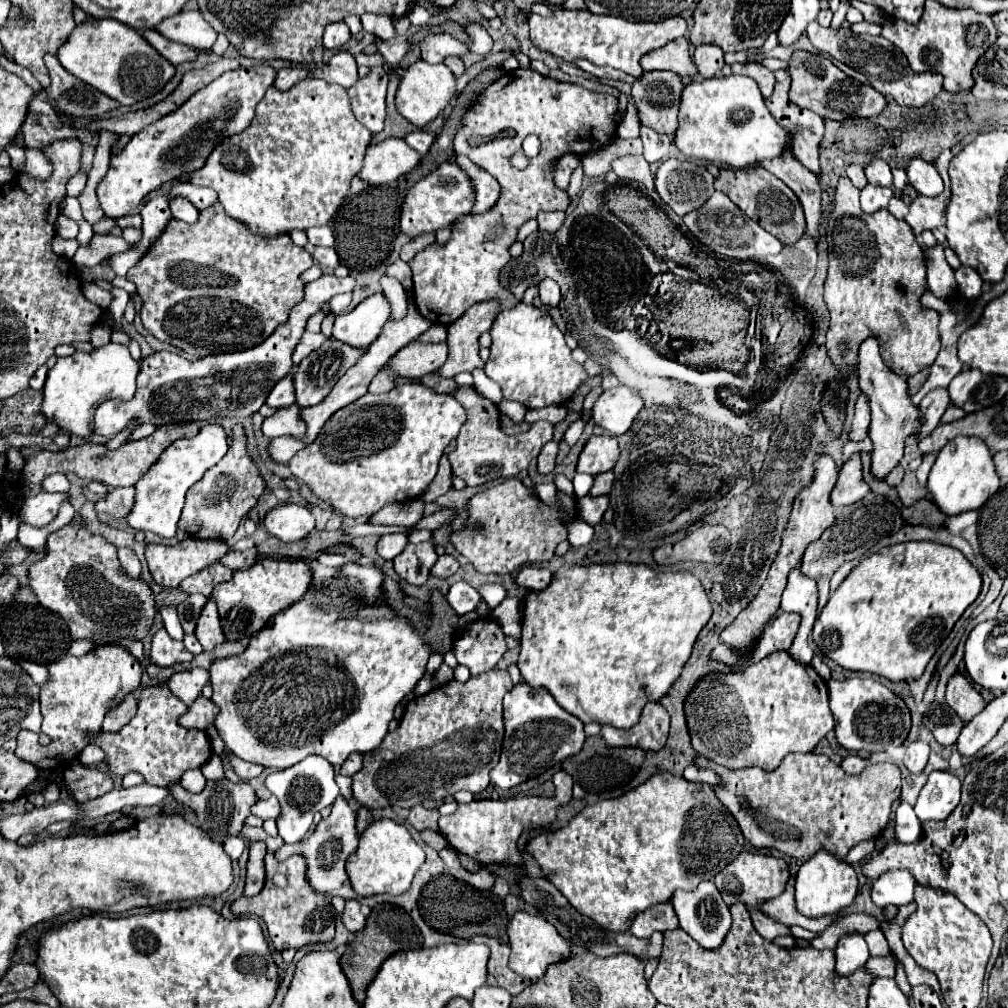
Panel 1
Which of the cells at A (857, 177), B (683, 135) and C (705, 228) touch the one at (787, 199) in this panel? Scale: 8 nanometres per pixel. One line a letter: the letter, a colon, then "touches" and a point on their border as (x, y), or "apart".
A: apart
B: touches (736, 169)
C: touches (749, 217)

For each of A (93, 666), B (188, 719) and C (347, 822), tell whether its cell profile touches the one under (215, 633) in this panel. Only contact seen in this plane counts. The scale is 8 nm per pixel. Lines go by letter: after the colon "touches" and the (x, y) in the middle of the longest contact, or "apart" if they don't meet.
A: apart
B: apart
C: apart

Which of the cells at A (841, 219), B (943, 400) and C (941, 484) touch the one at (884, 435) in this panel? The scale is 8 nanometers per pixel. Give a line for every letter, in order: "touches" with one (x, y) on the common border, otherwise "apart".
A: touches (879, 353)
B: touches (921, 420)
C: apart

